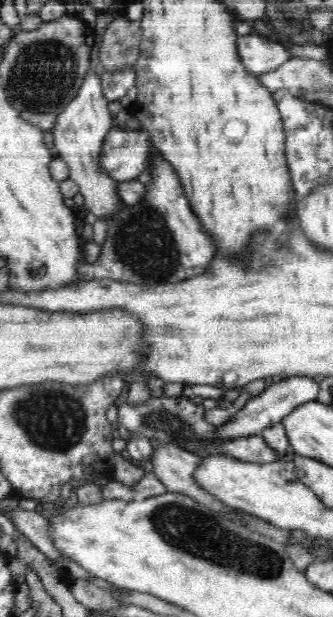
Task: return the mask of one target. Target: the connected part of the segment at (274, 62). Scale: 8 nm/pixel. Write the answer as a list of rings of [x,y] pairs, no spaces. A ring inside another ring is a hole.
[[[253,32],[237,38],[239,59],[249,73],[266,74],[292,59],[289,50],[281,43]]]

